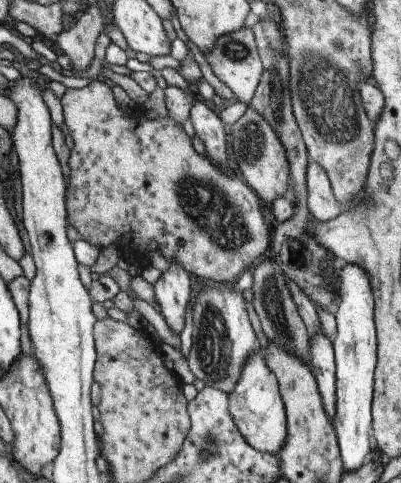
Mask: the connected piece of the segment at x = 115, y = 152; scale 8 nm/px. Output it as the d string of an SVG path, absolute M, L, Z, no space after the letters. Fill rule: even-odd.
M92 81L88 86L81 90L68 88L62 99L60 100L64 109L64 123L68 127L68 133L75 142L75 148L70 154L70 187L66 190L65 207L67 208L67 222L70 222L78 231L80 238L86 240L90 245L104 248L109 244L118 244L116 238L124 238L126 243L132 246L132 250L136 250L138 254L147 256L147 247L152 240L156 242L159 252L166 258L168 262L178 262L191 276L194 275L198 280L205 282L216 282L216 284L233 284L234 279L238 279L244 272L244 269L254 263L266 249L270 247L272 234L272 220L268 215L268 210L260 207L262 203L256 194L244 184L240 182L230 171L224 171L214 165L206 156L200 156L192 146L192 139L188 138L183 130L182 124L175 122L169 117L148 119L138 116L127 116L121 111L111 88L104 81Z

